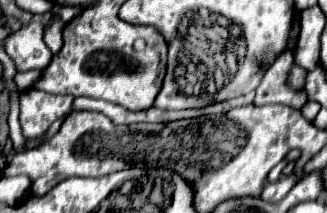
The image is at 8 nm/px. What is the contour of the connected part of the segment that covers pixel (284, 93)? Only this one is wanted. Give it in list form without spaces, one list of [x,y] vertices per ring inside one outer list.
[[[275,61],[273,67],[269,67],[261,81],[263,83],[255,89],[255,105],[281,103],[293,109],[301,109],[307,103],[307,95],[301,89],[291,89],[287,85],[287,65],[279,65],[279,61]]]

